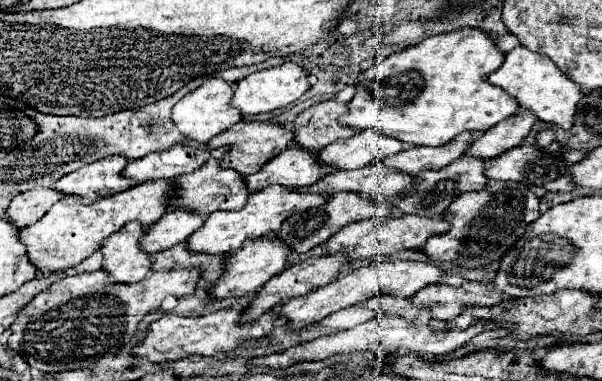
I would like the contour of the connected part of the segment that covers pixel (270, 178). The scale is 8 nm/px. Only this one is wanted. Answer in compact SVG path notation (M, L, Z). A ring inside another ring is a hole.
M285 149L271 161L267 161L257 173L245 177L249 193L265 189L267 185L281 187L305 187L313 185L323 177L323 173L333 171L333 167L323 167L317 163L317 155L305 149Z

